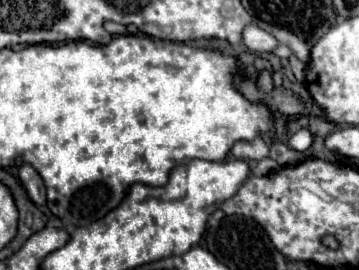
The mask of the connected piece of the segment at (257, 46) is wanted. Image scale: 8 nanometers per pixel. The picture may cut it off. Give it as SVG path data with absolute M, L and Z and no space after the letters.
M248 24L248 26L244 28L244 32L242 32L242 42L244 42L244 46L246 46L250 52L254 52L254 54L270 52L270 50L278 44L278 40L276 40L272 34L264 32L262 28L256 28L256 24Z

